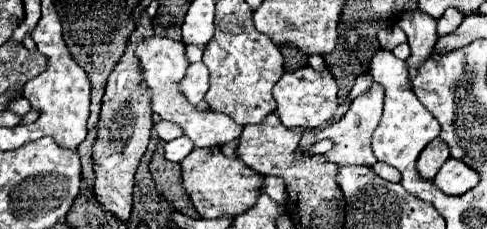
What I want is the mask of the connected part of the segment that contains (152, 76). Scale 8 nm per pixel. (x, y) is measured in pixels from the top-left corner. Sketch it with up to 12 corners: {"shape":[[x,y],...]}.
{"shape":[[147,37],[135,47],[151,109],[195,147],[243,131],[225,113],[197,109],[179,89],[185,43]]}

